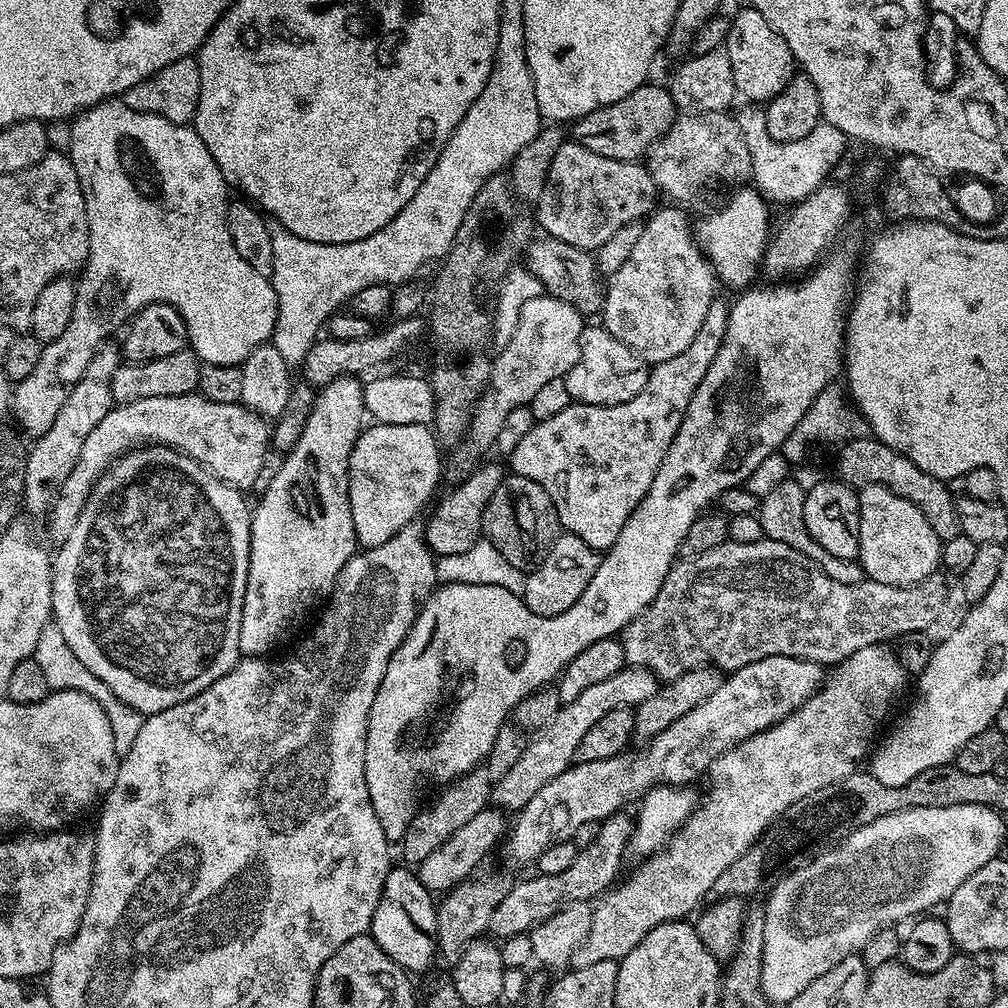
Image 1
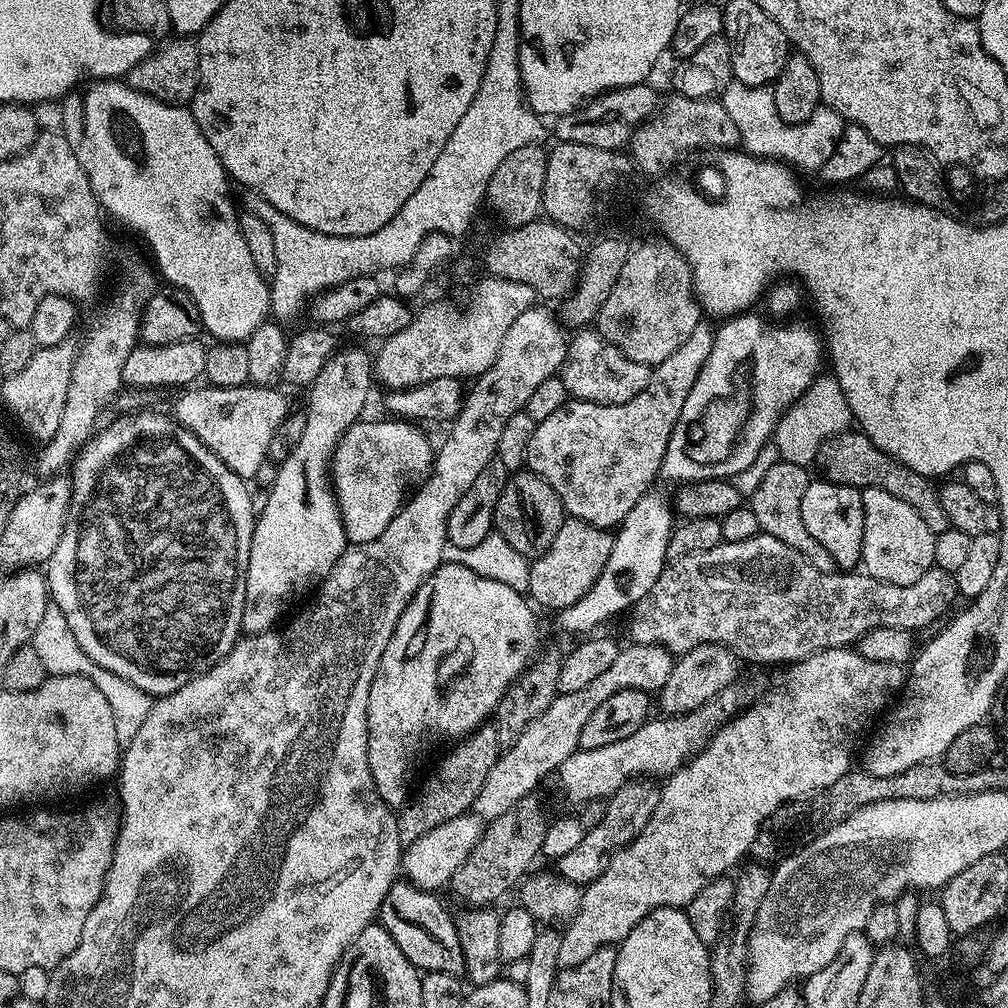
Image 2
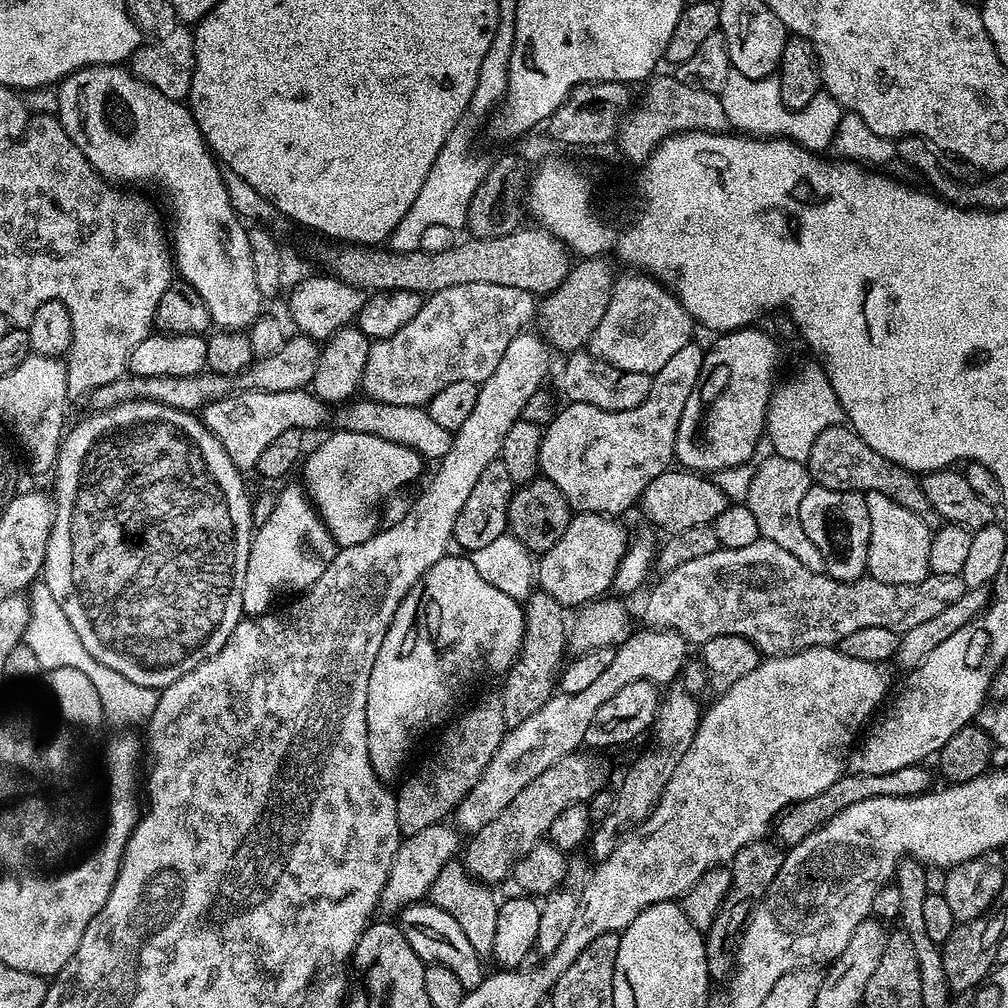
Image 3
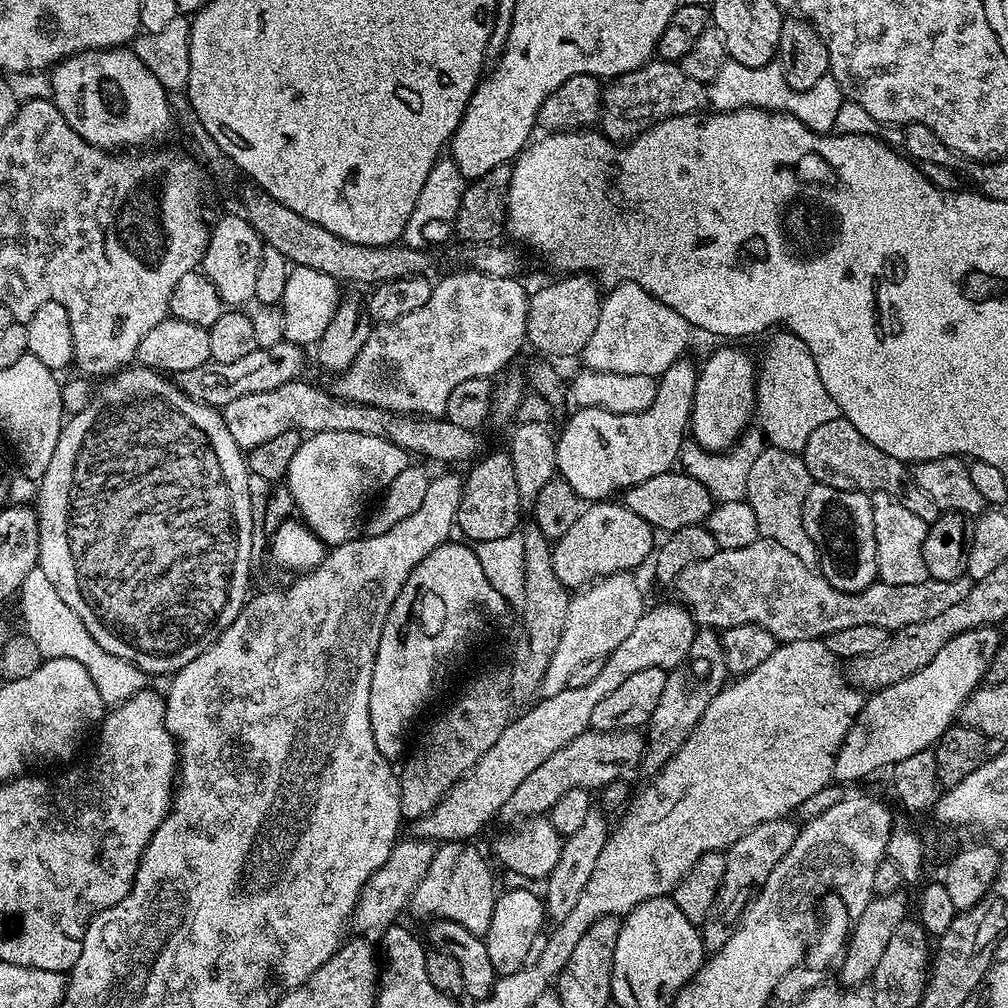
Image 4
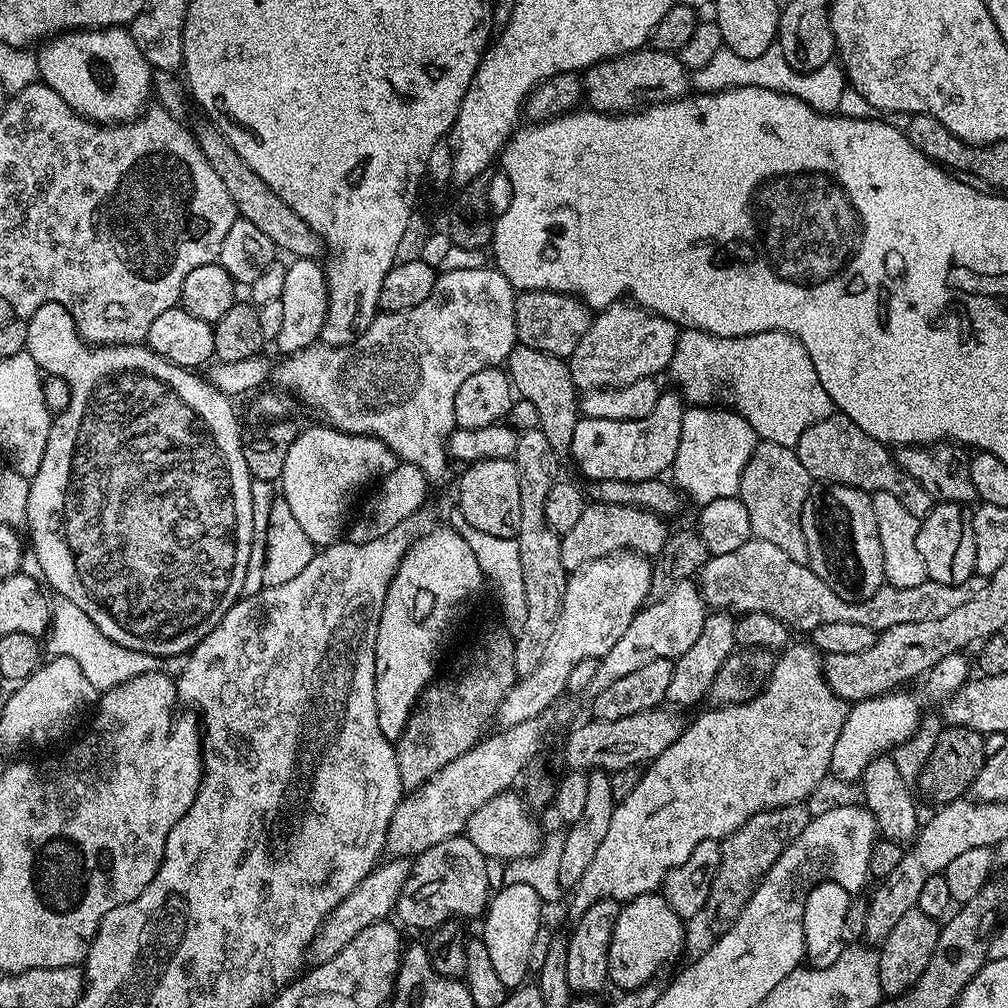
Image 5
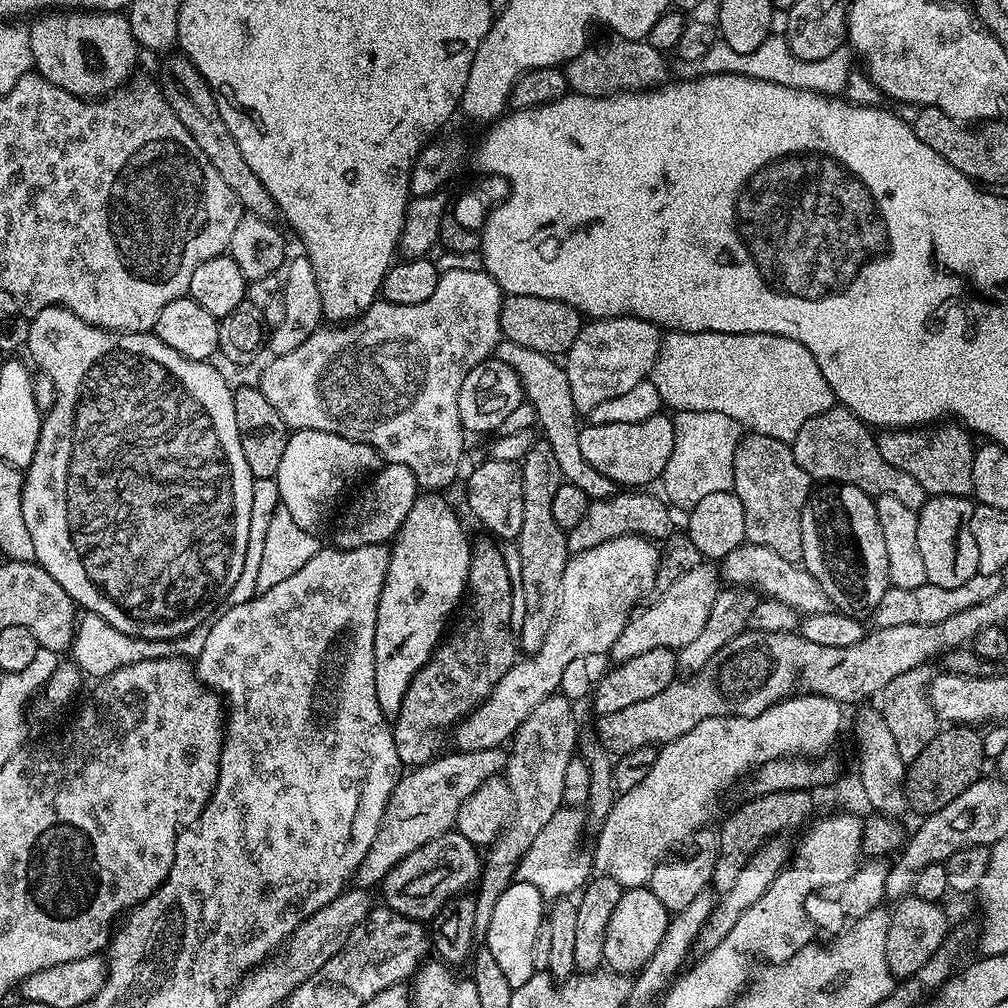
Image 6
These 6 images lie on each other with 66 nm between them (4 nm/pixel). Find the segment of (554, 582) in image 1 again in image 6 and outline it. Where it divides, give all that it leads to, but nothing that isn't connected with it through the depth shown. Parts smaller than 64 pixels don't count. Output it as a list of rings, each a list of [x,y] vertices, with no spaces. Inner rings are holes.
[[[620,490],[610,498],[591,501],[578,526],[567,529],[569,553],[590,550],[590,546],[602,546],[602,542],[610,542],[610,538],[623,536],[645,536],[653,542],[667,540],[674,531],[674,512],[659,495],[656,496],[651,496],[648,490]]]

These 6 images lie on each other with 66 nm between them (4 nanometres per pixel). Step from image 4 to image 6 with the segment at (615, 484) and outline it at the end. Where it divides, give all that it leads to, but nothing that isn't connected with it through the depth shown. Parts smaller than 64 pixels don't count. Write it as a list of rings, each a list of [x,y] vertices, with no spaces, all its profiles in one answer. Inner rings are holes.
[[[657,414],[646,418],[646,422],[610,422],[609,424],[593,424],[581,427],[580,449],[582,458],[598,470],[598,474],[606,474],[618,486],[648,486],[651,480],[659,481],[666,470],[666,462],[670,462],[670,454],[674,450],[674,426],[672,416]]]

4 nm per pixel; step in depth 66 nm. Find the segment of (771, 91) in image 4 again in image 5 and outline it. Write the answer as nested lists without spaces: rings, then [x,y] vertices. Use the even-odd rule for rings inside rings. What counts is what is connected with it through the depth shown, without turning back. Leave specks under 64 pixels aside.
[[[773,46],[761,54],[759,58],[738,58],[729,48],[720,48],[706,66],[695,69],[690,76],[690,84],[696,92],[724,92],[728,88],[742,86],[758,86],[775,92],[785,92],[787,96],[806,102],[816,112],[821,114],[836,114],[841,111],[840,103],[846,92],[846,77],[839,63],[833,62],[826,66],[818,66],[818,70],[799,72],[786,62],[779,46]]]

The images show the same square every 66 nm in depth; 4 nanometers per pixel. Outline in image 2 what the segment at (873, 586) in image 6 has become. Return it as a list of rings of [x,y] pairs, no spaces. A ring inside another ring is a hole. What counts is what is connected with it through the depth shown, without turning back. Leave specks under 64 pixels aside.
[[[812,478],[806,486],[806,494],[802,494],[802,522],[806,530],[810,530],[814,542],[830,553],[830,558],[834,558],[840,570],[852,570],[861,563],[864,511],[860,493],[859,488],[842,486],[823,478]]]

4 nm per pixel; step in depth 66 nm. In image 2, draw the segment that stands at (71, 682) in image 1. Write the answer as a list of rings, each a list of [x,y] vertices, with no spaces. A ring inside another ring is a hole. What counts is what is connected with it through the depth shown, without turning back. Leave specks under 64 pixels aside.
[[[50,606],[42,614],[42,622],[38,622],[38,630],[34,630],[32,635],[31,646],[38,650],[38,659],[42,661],[42,666],[46,666],[49,676],[85,676],[94,682],[94,686],[102,690],[106,702],[110,702],[110,710],[114,714],[114,730],[121,745],[127,746],[132,741],[134,734],[138,734],[138,726],[142,726],[142,722],[146,722],[146,714],[150,714],[153,697],[138,684],[126,682],[124,676],[114,674],[109,668],[103,668],[99,660],[92,659],[78,642],[75,631],[68,625],[66,613],[59,606]]]

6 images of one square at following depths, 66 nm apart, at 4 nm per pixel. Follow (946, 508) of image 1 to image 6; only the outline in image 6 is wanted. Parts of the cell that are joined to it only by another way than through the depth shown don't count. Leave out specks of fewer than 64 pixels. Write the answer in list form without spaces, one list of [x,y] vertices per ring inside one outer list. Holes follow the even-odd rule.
[[[833,406],[810,418],[810,422],[805,422],[802,430],[798,430],[791,440],[790,447],[794,462],[798,462],[798,466],[802,466],[802,470],[806,470],[813,481],[858,486],[858,490],[873,498],[893,496],[915,512],[919,512],[924,505],[926,493],[922,486],[918,486],[918,481],[910,478],[906,470],[898,470],[898,466],[890,466],[890,462],[882,458],[882,450],[878,450],[873,429],[848,408]]]

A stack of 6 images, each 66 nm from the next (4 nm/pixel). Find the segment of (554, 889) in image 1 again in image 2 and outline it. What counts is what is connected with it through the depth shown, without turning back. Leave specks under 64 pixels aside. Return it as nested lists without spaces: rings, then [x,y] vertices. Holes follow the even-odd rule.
[[[637,778],[624,784],[623,787],[609,796],[606,804],[606,814],[603,821],[594,830],[584,833],[582,842],[578,842],[578,850],[570,850],[558,862],[559,875],[569,884],[587,886],[593,884],[610,866],[614,854],[618,854],[627,844],[632,844],[638,834],[650,822],[654,810],[660,801],[661,785],[648,778]]]

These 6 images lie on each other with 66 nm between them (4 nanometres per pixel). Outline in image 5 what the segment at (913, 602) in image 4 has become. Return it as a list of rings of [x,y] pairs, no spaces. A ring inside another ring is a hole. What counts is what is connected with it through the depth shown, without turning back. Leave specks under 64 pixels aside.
[[[755,538],[747,540],[738,550],[730,550],[730,554],[709,555],[708,561],[698,569],[698,587],[704,598],[705,605],[712,610],[723,610],[733,614],[745,612],[765,612],[788,625],[789,629],[796,628],[804,634],[811,634],[818,626],[826,626],[826,622],[858,622],[858,626],[870,626],[877,634],[885,632],[890,626],[902,626],[902,622],[930,622],[933,618],[943,618],[965,602],[975,600],[986,587],[985,577],[971,576],[961,584],[943,584],[927,580],[922,586],[890,586],[885,583],[874,595],[857,604],[850,604],[847,600],[838,598],[818,574],[814,574],[807,564],[794,562],[794,558],[786,558],[778,546],[770,542],[762,542]]]

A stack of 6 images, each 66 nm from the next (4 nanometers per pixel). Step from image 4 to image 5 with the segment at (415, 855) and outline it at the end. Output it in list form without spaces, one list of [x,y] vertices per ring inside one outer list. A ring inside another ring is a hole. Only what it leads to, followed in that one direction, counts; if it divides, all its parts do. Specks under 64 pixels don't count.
[[[388,858],[373,868],[370,874],[366,874],[366,878],[362,878],[362,882],[358,882],[358,886],[354,886],[354,890],[350,890],[350,894],[346,894],[346,898],[342,898],[342,902],[338,902],[338,906],[334,906],[331,914],[320,923],[320,930],[310,945],[311,963],[317,965],[334,958],[334,954],[338,954],[338,950],[342,950],[342,946],[346,946],[346,942],[354,938],[354,934],[366,930],[366,926],[374,922],[388,920],[393,915],[396,899],[406,882],[409,867],[407,859]]]

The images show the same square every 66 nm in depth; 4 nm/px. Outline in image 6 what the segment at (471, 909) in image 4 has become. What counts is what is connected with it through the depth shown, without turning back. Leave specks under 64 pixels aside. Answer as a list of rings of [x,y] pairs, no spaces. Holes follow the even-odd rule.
[[[455,830],[426,842],[426,846],[418,846],[414,854],[406,854],[406,858],[402,858],[402,862],[386,874],[382,882],[383,903],[411,920],[431,921],[447,900],[467,893],[479,881],[482,856],[476,852],[479,852],[477,845],[471,844],[461,832]]]

